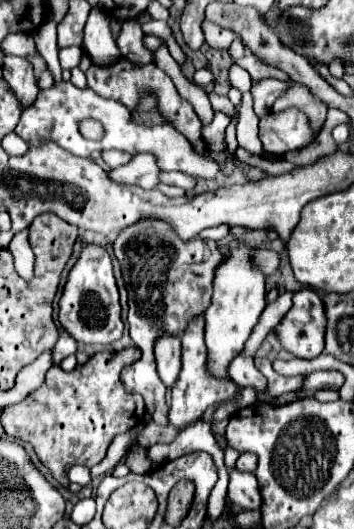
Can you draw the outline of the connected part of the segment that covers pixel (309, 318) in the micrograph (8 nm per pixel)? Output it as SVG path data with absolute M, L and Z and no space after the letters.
M311 288L295 292L293 306L279 322L275 334L281 346L297 358L317 358L323 352L325 336L325 310L319 294Z

